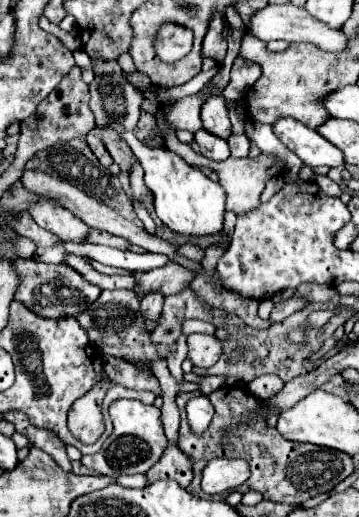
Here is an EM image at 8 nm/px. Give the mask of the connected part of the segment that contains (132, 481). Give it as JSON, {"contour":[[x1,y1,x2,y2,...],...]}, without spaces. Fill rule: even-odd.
{"contour":[[136,474,136,476,120,476,116,480,116,484,126,486,126,488,144,488,146,486,146,474,144,476,140,476,140,474]]}

